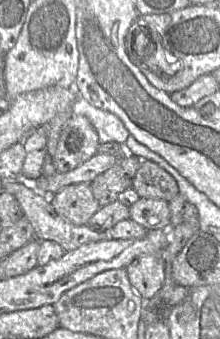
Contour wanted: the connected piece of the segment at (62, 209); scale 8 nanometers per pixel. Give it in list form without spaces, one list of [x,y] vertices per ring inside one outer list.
[[[70,184],[49,197],[55,211],[68,222],[86,225],[101,208],[94,198],[90,184]]]

